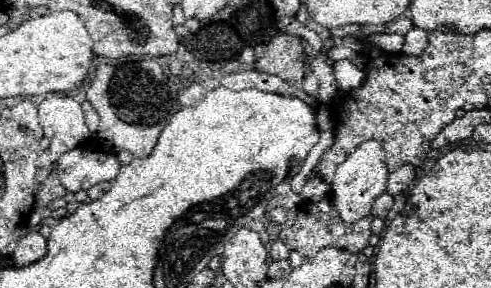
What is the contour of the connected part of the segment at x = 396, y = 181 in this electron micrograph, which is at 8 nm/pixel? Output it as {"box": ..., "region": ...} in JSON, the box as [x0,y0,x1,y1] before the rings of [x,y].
{"box":[388,166,415,196],"region":[[[400,166],[392,172],[388,172],[388,194],[392,196],[403,193],[415,179],[415,168],[413,166]]]}

